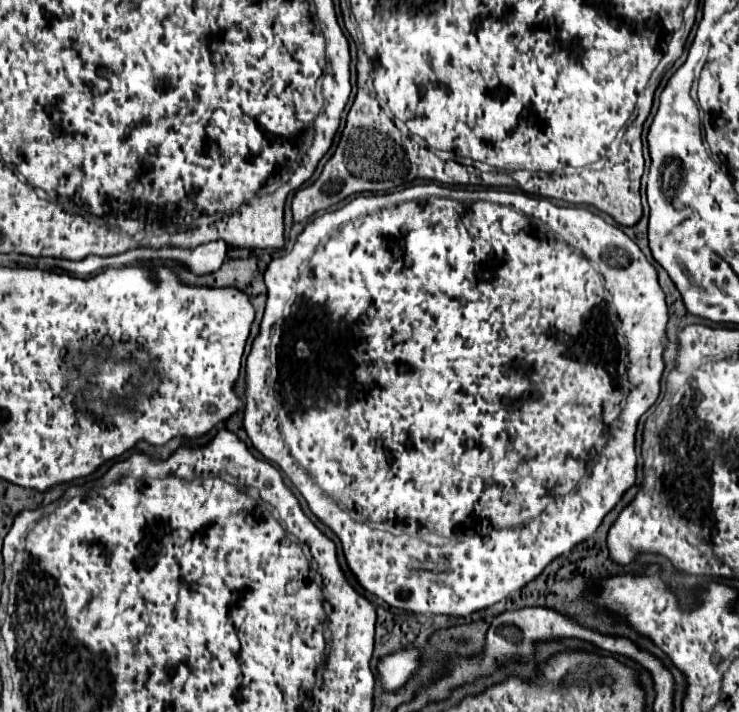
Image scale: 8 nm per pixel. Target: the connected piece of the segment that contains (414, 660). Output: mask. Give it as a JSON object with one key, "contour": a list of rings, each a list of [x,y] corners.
{"contour":[[[408,647],[404,651],[384,657],[378,665],[384,691],[400,689],[406,683],[406,679],[414,673],[414,669],[418,667],[418,661],[420,661],[420,653],[414,647]]]}

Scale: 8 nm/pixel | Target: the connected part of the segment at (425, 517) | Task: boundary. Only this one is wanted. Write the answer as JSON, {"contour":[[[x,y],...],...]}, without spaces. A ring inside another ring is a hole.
{"contour":[[[422,183],[422,185],[412,185],[410,189],[398,191],[398,193],[374,193],[374,195],[360,195],[352,199],[348,205],[342,209],[324,213],[322,217],[316,217],[312,223],[304,227],[304,231],[298,235],[294,247],[290,253],[284,257],[272,259],[270,265],[264,271],[264,283],[268,289],[268,299],[266,299],[266,311],[260,323],[260,333],[252,343],[252,351],[246,361],[246,407],[244,407],[244,429],[252,441],[252,445],[272,463],[276,463],[288,479],[296,485],[296,489],[304,495],[308,501],[312,513],[322,519],[342,541],[342,549],[348,561],[348,567],[360,581],[360,585],[384,599],[390,607],[412,611],[412,613],[448,613],[448,615],[468,615],[480,609],[486,609],[502,599],[506,599],[510,593],[520,591],[526,587],[530,581],[534,581],[556,557],[568,553],[572,547],[578,543],[590,539],[602,519],[618,505],[622,495],[634,485],[636,479],[636,451],[635,434],[638,419],[650,409],[650,405],[658,399],[660,395],[660,377],[664,371],[664,361],[662,361],[662,339],[668,323],[668,309],[664,301],[664,293],[658,283],[658,273],[652,267],[652,263],[644,257],[640,247],[616,225],[606,223],[600,215],[585,209],[585,205],[568,203],[568,207],[558,207],[548,199],[538,199],[530,197],[520,191],[494,191],[494,189],[480,189],[480,191],[468,191],[468,189],[448,189],[440,187],[436,183]],[[608,345],[622,345],[621,353],[612,353]],[[270,349],[274,351],[274,365],[270,369]],[[278,373],[286,373],[286,391],[278,379]]]}

